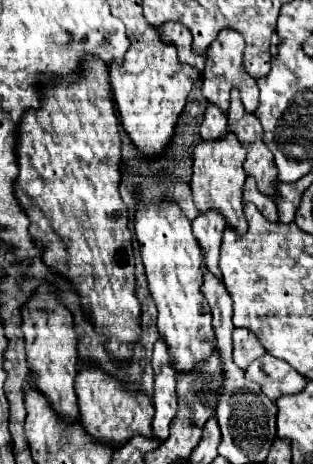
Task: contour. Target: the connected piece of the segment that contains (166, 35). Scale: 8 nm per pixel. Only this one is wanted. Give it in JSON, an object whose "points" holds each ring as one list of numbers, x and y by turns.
{"points":[[177,21,165,23,165,27,161,27,161,37,167,43,173,43,177,47,181,63,187,63,187,65,195,67,199,73,203,71,205,57,203,55,193,55,193,39,191,39,193,35,189,35,189,31,183,23,177,23]]}

